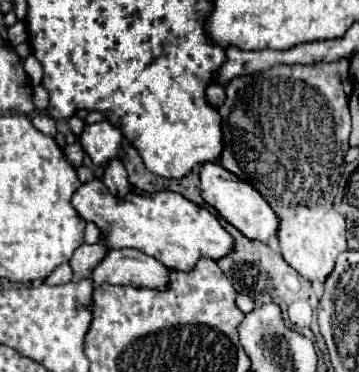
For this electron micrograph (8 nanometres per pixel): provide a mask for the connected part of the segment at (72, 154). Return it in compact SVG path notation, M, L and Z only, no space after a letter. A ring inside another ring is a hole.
M78 142L66 146L66 148L64 148L64 154L66 154L66 158L70 160L70 164L72 164L74 168L82 166L82 162L84 162L84 150L82 150L82 146L80 146Z

